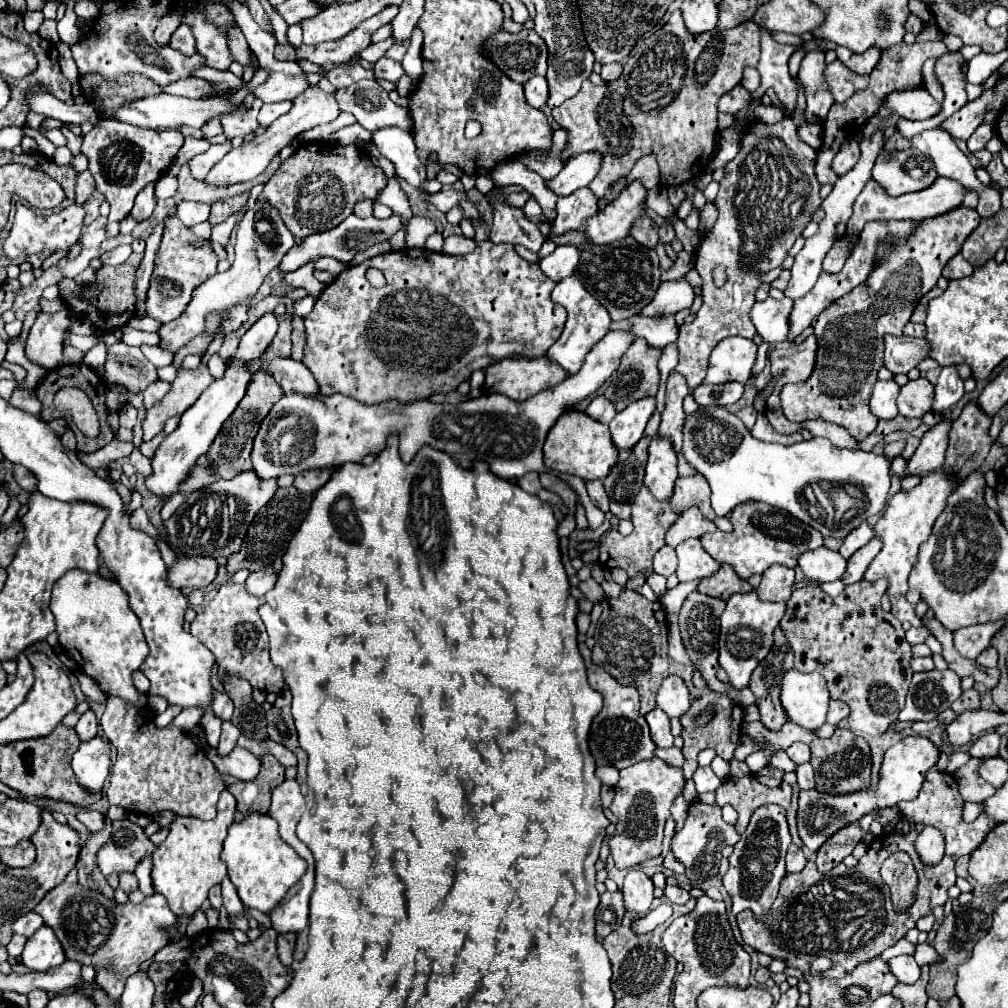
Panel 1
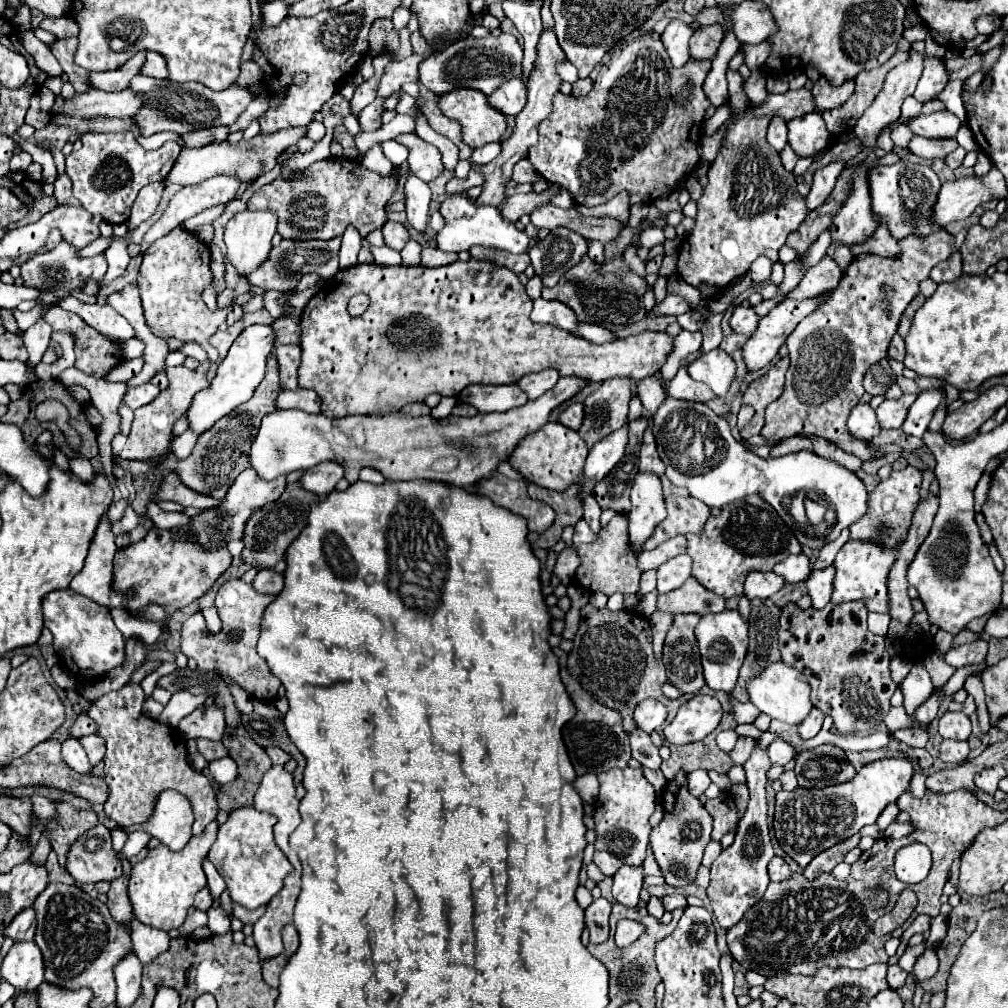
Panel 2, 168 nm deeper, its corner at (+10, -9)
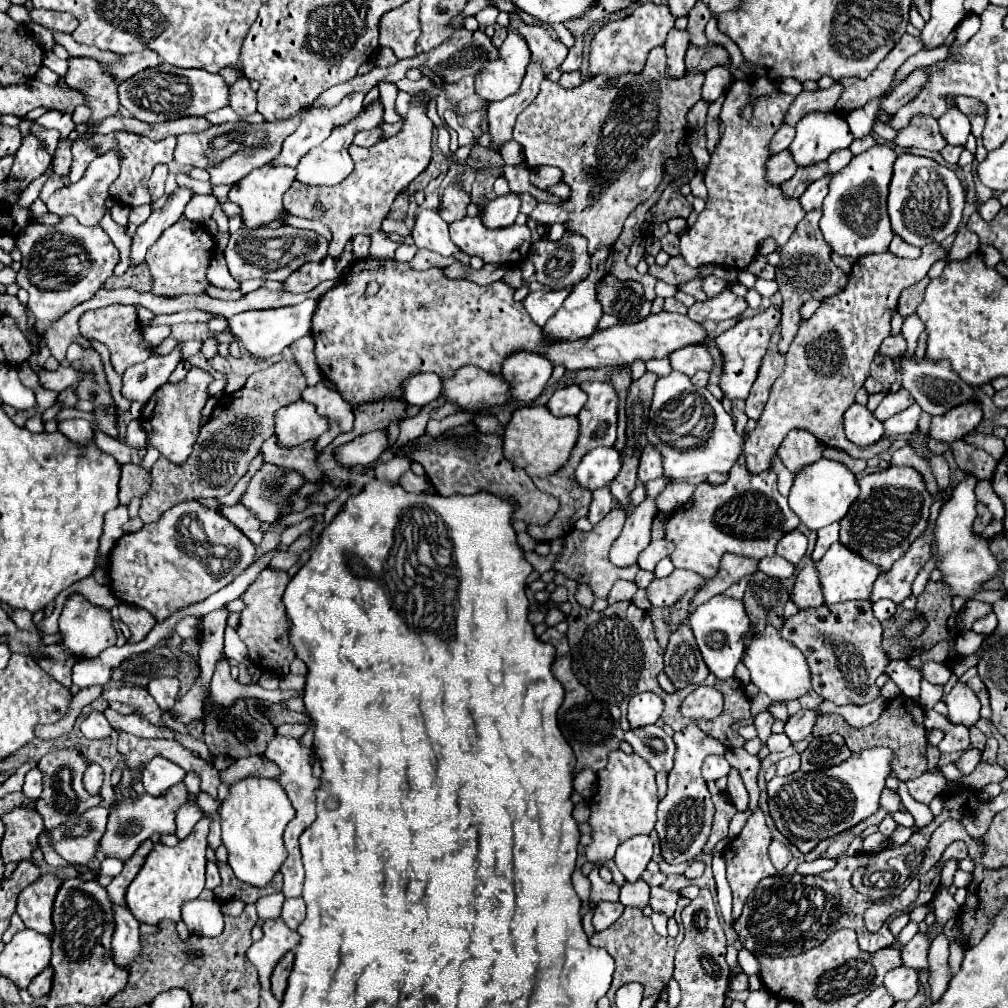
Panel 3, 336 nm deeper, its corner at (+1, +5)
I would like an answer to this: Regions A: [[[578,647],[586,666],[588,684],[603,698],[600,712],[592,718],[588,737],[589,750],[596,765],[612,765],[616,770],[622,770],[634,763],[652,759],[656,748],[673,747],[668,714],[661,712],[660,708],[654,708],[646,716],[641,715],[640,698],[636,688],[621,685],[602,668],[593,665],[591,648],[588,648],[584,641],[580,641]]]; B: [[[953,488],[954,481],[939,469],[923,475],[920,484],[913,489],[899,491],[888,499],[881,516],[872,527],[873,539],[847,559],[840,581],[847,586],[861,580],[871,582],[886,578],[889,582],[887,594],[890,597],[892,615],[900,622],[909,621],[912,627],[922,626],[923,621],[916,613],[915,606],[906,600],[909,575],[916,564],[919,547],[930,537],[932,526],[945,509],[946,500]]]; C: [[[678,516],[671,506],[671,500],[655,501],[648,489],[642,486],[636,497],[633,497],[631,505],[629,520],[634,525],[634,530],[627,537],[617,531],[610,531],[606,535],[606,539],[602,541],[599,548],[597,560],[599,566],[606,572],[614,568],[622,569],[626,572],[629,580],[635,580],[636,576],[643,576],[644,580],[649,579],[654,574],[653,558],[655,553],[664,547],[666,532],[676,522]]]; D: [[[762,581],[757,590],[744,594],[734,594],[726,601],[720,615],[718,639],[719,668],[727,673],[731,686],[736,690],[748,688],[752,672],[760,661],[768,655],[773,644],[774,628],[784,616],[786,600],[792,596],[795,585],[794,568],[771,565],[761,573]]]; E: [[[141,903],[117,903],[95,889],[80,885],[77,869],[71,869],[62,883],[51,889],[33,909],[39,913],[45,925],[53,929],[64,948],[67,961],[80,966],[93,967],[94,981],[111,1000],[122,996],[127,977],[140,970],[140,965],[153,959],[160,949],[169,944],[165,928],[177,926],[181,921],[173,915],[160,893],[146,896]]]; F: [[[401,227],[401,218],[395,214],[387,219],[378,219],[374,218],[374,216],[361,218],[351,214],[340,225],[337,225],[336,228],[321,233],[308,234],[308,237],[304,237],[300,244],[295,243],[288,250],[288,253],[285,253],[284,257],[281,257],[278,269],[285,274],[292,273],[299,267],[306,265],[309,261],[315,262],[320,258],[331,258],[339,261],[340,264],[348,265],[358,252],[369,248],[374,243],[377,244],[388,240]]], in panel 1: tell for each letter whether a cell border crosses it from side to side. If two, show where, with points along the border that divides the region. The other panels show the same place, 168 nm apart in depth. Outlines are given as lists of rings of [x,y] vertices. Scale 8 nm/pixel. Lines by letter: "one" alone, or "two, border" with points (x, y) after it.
A: two, border (645, 716), (651, 740), (657, 747)
B: two, border (873, 537), (880, 543), (880, 548), (868, 562), (861, 577), (862, 579)
C: one
D: two, border (755, 591), (756, 595), (763, 600), (783, 600), (785, 602)
E: one
F: one

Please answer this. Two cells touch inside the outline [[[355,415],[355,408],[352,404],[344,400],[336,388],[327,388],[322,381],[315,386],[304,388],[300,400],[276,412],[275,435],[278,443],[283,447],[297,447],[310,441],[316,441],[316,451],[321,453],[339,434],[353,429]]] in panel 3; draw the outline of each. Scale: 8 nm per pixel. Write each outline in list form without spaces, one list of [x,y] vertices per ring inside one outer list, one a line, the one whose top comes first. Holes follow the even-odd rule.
[[[322,381],[315,386],[304,388],[301,399],[313,403],[317,413],[327,418],[330,423],[329,429],[316,439],[316,451],[318,453],[321,453],[339,434],[344,434],[344,432],[353,429],[355,408],[347,400],[344,400],[336,388],[327,388]]]
[[[296,400],[276,412],[275,435],[283,447],[316,441],[329,427],[327,418],[320,416],[316,406],[306,400]]]

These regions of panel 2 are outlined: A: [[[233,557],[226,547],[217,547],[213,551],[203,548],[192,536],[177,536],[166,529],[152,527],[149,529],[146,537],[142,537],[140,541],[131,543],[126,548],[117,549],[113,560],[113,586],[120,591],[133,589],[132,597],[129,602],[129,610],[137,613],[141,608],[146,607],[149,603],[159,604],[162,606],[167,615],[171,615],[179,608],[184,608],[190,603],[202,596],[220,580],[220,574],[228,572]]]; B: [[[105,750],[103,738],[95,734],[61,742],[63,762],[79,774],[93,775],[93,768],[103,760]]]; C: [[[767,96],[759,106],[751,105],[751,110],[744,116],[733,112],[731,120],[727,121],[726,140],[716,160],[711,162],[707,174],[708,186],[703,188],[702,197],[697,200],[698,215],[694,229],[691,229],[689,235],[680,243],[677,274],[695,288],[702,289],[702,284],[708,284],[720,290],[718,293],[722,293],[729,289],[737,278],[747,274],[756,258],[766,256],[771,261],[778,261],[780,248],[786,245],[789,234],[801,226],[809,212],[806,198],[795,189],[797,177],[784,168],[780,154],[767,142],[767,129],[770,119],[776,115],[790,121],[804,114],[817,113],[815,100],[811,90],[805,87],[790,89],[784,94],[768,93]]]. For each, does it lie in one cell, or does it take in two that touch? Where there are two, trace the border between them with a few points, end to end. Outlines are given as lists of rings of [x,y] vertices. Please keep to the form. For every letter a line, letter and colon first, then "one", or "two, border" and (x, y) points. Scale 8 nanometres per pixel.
A: one
B: two, border (79, 739), (89, 765), (92, 768)
C: one

